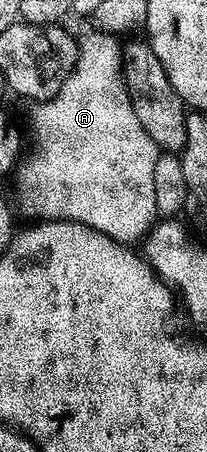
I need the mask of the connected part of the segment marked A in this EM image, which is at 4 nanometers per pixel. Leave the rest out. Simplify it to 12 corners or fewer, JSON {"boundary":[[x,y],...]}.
{"boundary":[[76,50],[31,106],[28,219],[140,243],[161,150],[124,54]]}

